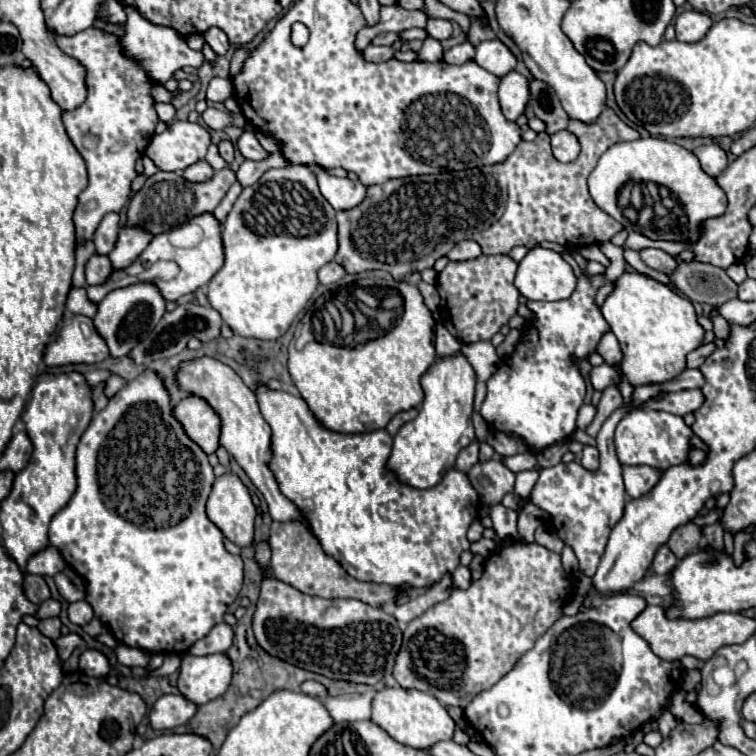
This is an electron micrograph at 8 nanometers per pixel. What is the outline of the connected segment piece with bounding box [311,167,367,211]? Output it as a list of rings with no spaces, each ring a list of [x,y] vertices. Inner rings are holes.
[[[311,167],[319,179],[319,189],[321,195],[333,205],[335,211],[347,211],[363,203],[367,187],[359,181],[351,179],[341,179],[341,177],[331,177],[319,167]]]

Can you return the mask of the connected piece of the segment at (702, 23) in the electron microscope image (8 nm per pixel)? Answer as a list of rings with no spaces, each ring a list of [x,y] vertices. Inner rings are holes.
[[[683,11],[675,19],[677,39],[685,43],[699,41],[709,31],[709,27],[711,27],[711,19],[701,11]]]

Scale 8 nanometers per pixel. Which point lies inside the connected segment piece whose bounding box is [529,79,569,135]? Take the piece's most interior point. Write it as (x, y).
(545, 104)

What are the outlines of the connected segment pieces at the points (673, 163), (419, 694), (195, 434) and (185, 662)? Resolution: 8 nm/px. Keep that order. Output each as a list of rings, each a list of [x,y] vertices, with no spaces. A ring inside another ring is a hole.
[[[659,137],[611,145],[589,175],[589,193],[623,227],[633,223],[633,229],[649,239],[667,241],[695,241],[699,225],[709,217],[723,215],[727,207],[725,191],[715,179],[703,175],[699,159],[685,147]]]
[[[385,687],[377,691],[377,695],[373,697],[371,721],[383,727],[395,741],[415,749],[429,749],[439,741],[453,739],[453,733],[455,733],[455,721],[449,717],[447,709],[433,695],[417,689]]]
[[[197,395],[185,397],[175,407],[175,417],[183,423],[187,435],[209,455],[219,449],[221,417],[217,411]]]
[[[185,655],[179,667],[177,687],[183,697],[195,705],[203,705],[219,695],[231,683],[231,661],[227,655]]]

